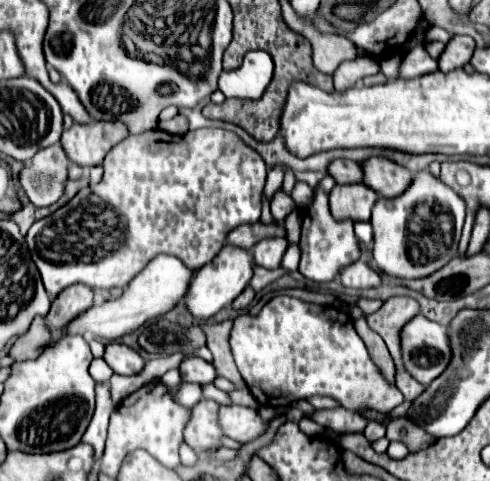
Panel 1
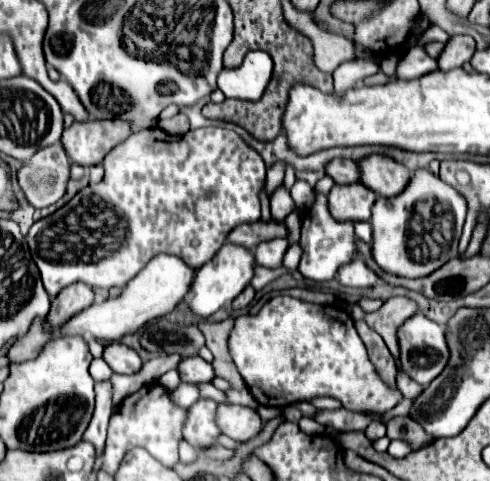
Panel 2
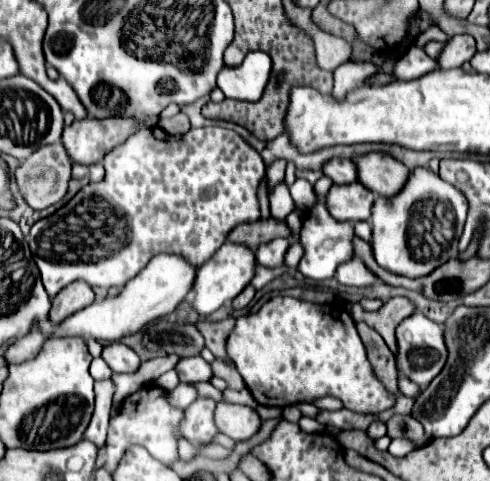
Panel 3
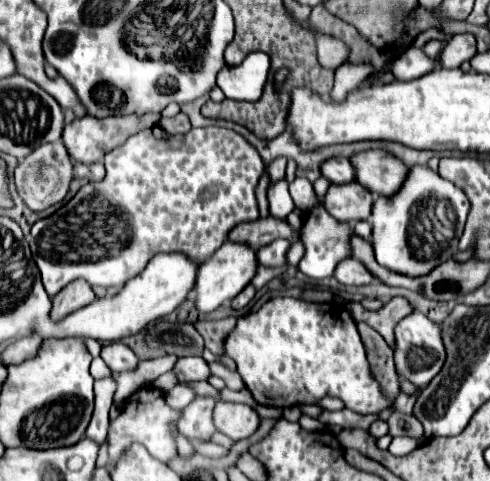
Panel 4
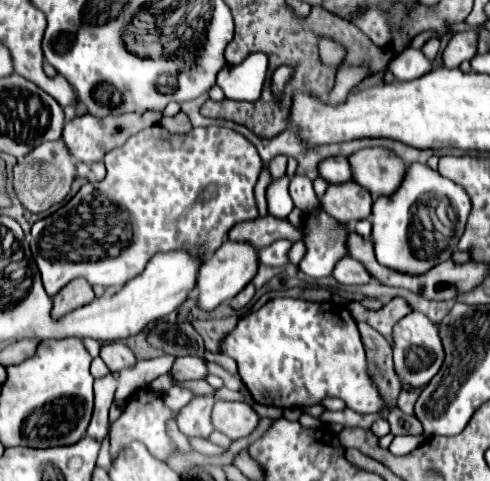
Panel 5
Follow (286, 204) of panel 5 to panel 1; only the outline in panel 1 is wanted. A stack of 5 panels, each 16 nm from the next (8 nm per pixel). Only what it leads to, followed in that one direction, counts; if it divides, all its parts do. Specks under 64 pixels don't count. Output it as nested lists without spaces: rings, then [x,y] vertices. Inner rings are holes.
[[[278,190],[276,192],[276,196],[274,196],[274,200],[272,200],[272,204],[270,204],[270,208],[272,208],[272,216],[274,216],[274,220],[278,222],[278,224],[282,224],[284,222],[284,218],[288,216],[288,212],[292,212],[294,210],[294,200],[290,198],[290,196],[286,196],[282,190]]]

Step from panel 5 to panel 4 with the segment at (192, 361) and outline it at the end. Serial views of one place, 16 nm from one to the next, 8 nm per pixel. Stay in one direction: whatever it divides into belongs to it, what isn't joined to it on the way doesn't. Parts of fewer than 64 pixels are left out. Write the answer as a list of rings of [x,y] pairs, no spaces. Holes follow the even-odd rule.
[[[178,358],[174,372],[180,382],[196,382],[196,380],[208,380],[210,378],[210,366],[204,358]]]

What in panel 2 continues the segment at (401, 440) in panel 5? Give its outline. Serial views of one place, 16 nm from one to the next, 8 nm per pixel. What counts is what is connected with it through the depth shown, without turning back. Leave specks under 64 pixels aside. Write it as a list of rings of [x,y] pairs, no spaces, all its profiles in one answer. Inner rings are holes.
[[[392,440],[390,446],[388,446],[388,454],[392,458],[404,458],[406,454],[410,454],[410,446],[406,442],[398,442],[398,440]]]

